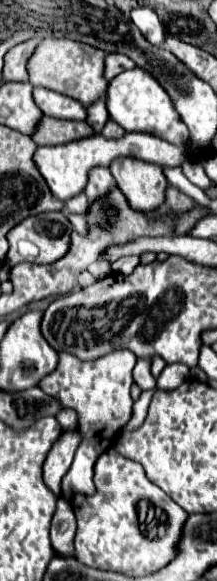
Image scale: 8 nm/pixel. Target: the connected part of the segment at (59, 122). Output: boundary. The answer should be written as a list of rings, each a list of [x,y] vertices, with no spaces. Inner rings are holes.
[[[43,115],[31,139],[37,145],[61,145],[87,135],[93,135],[93,131],[91,127],[87,127],[85,121],[63,121],[63,119],[53,119]]]

